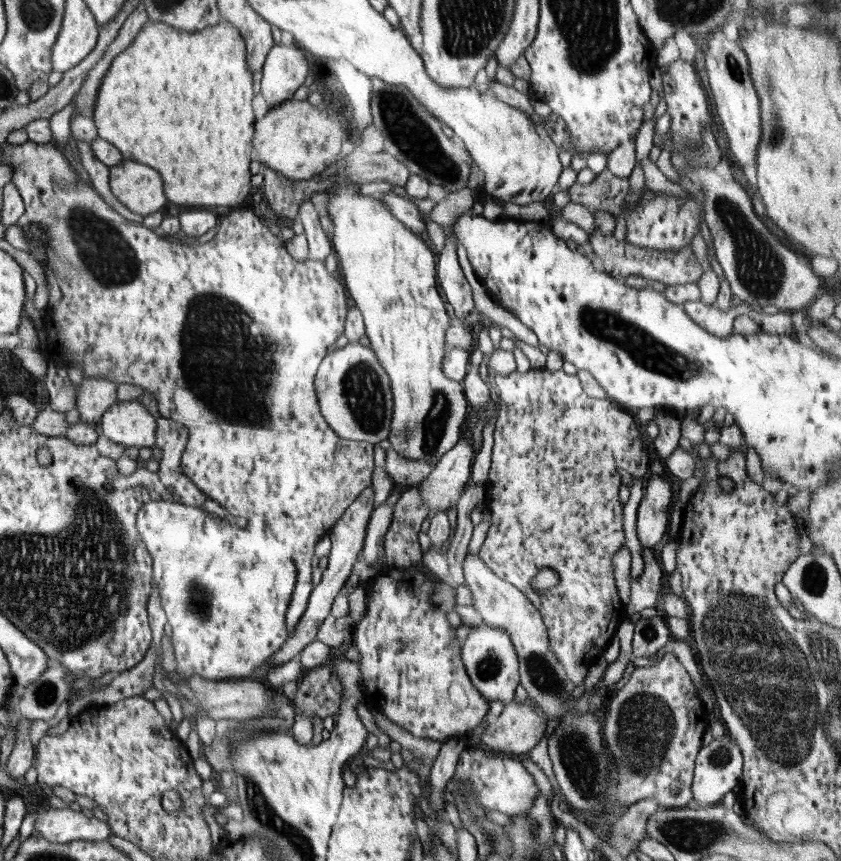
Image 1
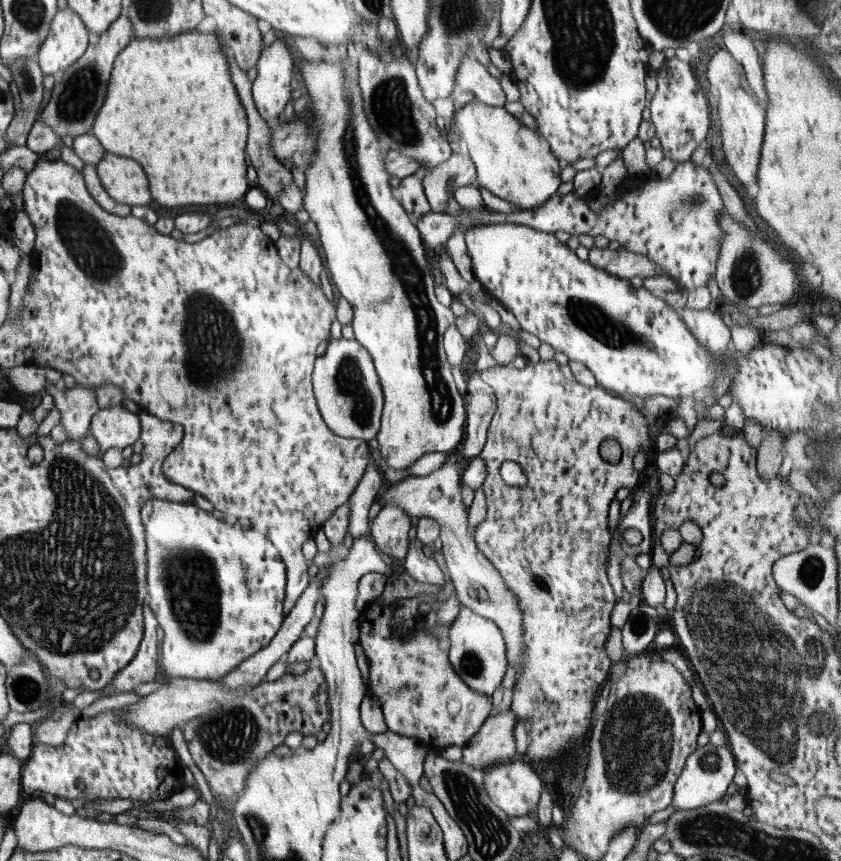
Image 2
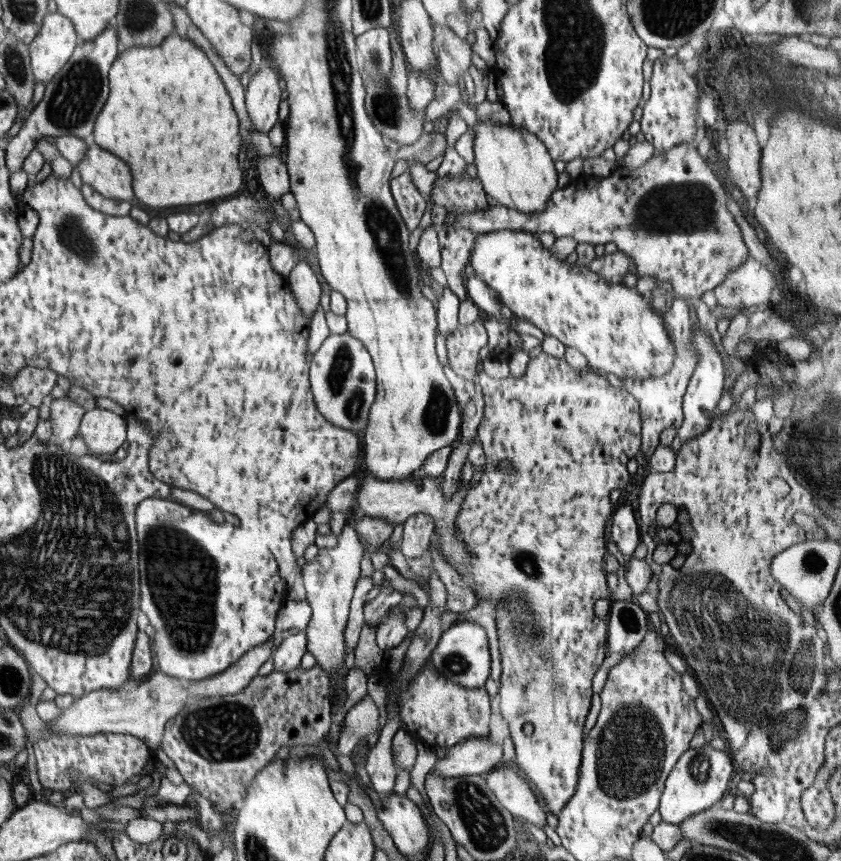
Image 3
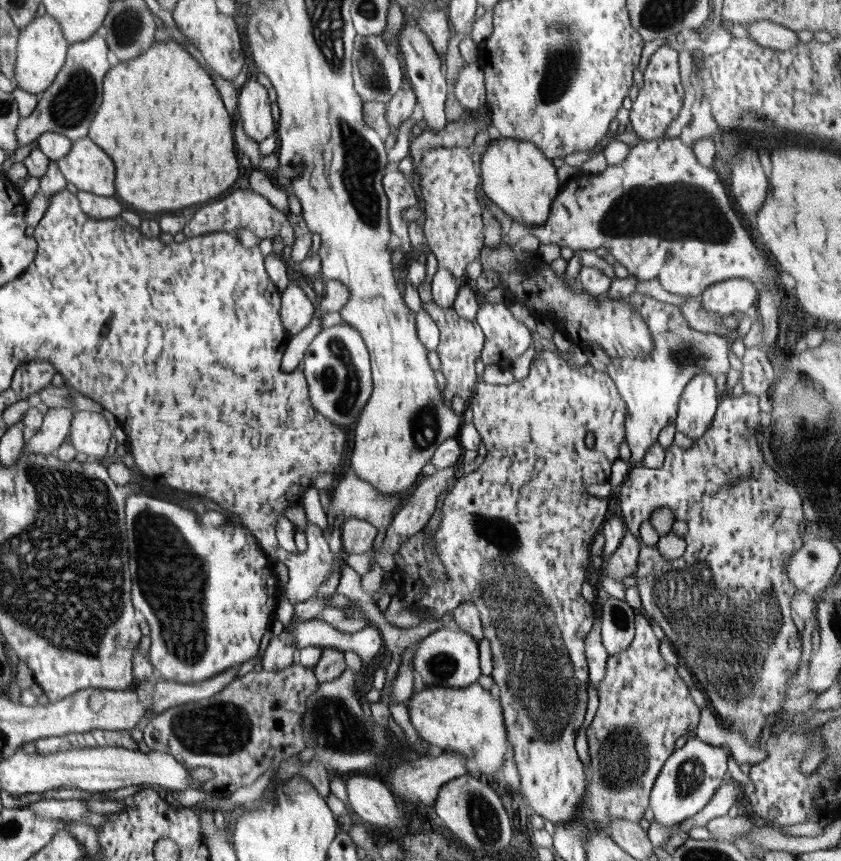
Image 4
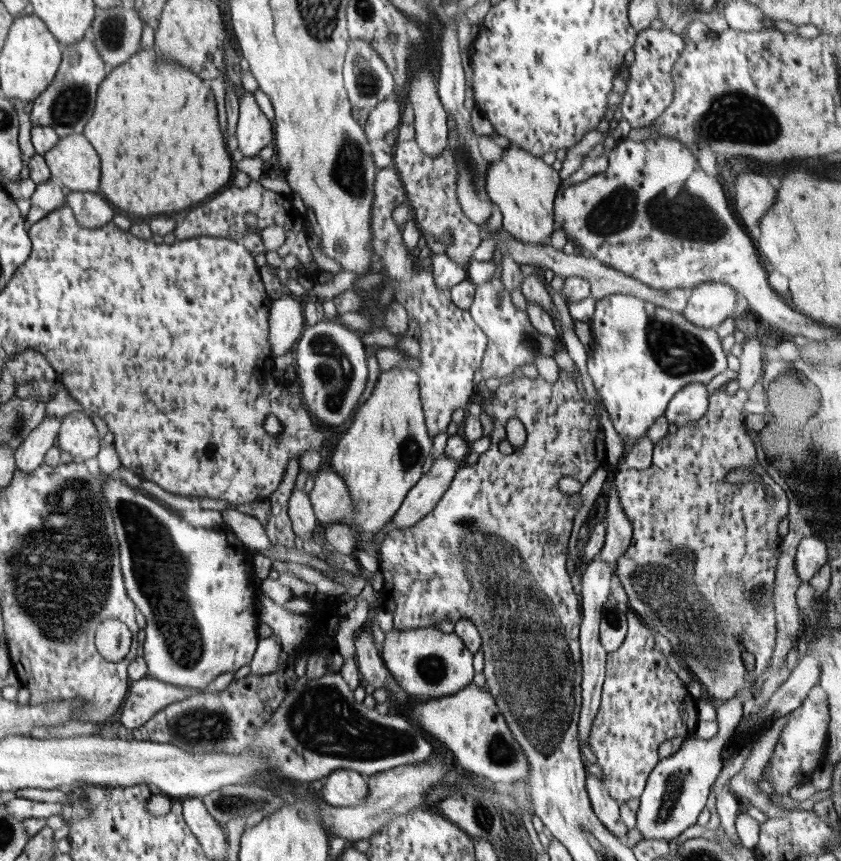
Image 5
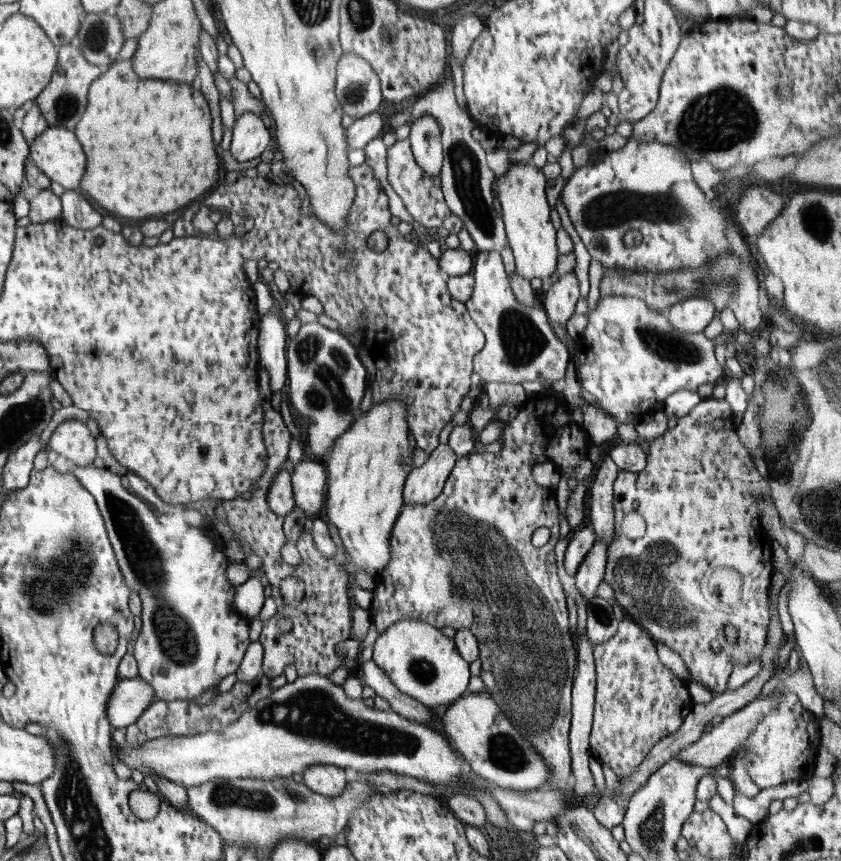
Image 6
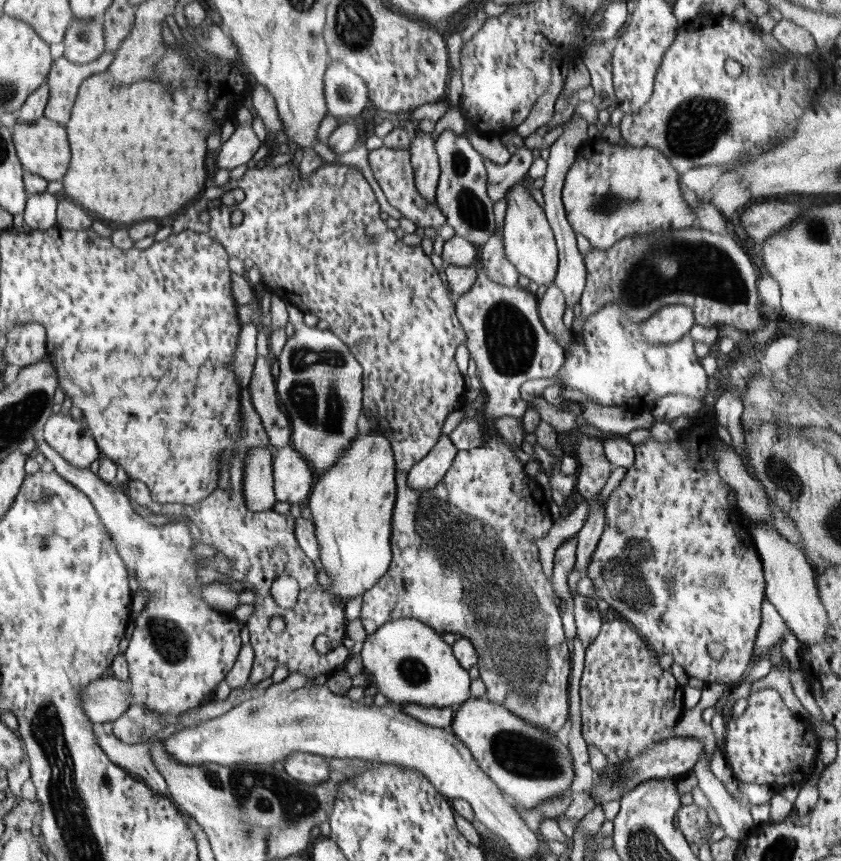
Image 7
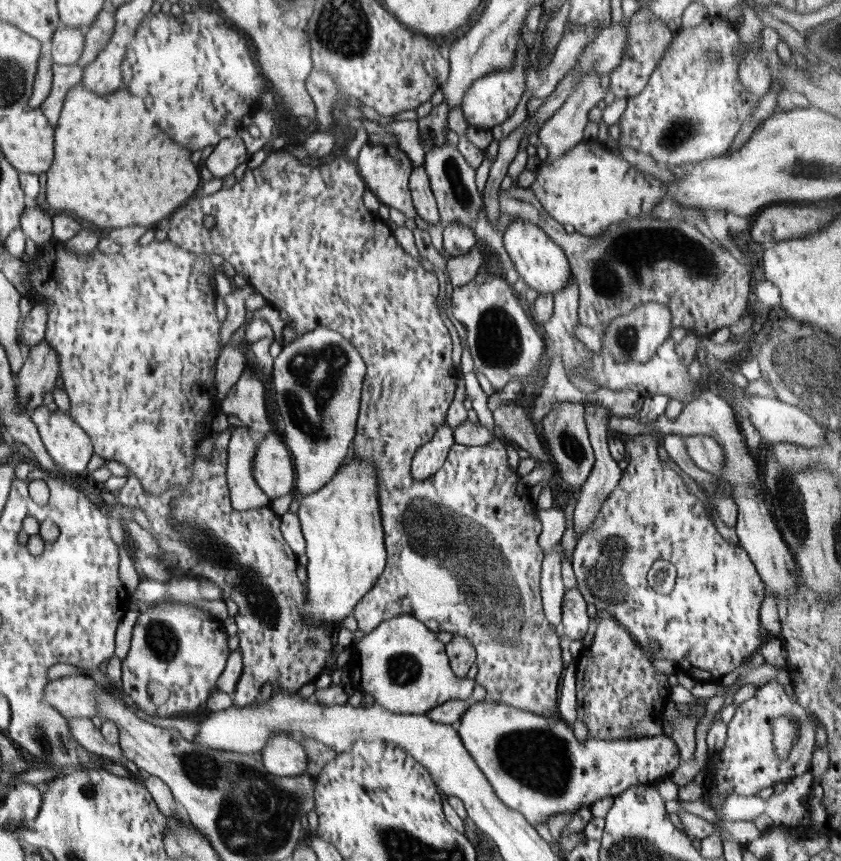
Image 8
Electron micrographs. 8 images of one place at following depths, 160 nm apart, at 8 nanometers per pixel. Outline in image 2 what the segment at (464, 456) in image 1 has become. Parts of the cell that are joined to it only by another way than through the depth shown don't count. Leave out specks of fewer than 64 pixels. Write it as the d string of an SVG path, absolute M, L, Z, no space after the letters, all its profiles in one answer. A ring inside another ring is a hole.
M457 450L448 454L448 460L444 466L424 477L406 477L395 485L384 488L376 498L376 502L382 507L396 504L404 514L412 517L429 517L434 519L440 527L439 538L443 545L446 568L450 574L450 580L457 592L457 597L463 606L472 612L490 619L502 631L506 643L506 656L512 664L512 671L521 670L523 666L523 612L520 608L518 597L511 591L500 572L478 550L474 537L468 532L468 516L460 493L461 477L465 464L460 460Z

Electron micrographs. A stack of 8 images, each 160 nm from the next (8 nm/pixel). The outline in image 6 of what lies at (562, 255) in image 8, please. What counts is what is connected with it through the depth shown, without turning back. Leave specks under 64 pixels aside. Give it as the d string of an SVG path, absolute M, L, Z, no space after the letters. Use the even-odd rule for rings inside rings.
M510 163L493 183L493 194L500 201L505 234L515 256L517 274L526 280L549 277L558 262L557 230L550 221L550 205L546 200L546 176L532 163Z

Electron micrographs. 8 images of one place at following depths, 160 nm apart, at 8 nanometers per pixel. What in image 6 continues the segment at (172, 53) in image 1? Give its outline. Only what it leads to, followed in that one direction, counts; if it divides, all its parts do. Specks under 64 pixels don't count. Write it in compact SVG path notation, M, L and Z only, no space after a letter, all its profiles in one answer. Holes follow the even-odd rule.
M122 59L115 61L111 67L104 71L88 89L86 110L83 112L82 118L76 124L74 130L79 143L83 146L83 151L88 156L88 168L85 168L86 174L83 174L81 183L79 184L81 190L88 198L92 198L98 206L102 206L104 210L122 216L122 218L146 218L146 216L156 216L156 214L170 214L186 204L190 204L192 200L204 196L206 192L212 190L218 184L218 156L214 150L214 142L212 142L212 116L210 116L210 108L208 102L204 98L204 102L196 104L194 94L198 92L196 87L191 83L174 82L172 80L156 80L155 78L143 79L135 74L133 64L130 59Z

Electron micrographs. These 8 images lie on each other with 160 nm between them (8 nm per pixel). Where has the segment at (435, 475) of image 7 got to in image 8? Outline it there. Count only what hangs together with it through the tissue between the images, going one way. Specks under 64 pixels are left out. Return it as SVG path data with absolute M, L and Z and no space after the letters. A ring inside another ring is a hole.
M446 423L439 426L430 442L422 445L411 461L411 476L413 480L424 481L440 471L448 457L450 448L454 446L454 430Z

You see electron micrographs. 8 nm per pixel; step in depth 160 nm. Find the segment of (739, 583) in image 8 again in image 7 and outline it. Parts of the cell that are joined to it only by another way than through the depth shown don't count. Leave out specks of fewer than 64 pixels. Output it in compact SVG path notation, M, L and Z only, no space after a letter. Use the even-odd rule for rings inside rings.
M713 411L709 415L702 415L701 423L690 424L690 427L686 429L684 434L678 433L676 440L672 442L662 443L650 437L646 442L633 446L634 465L628 469L624 478L620 480L619 486L612 491L610 498L608 498L605 508L607 524L592 555L592 560L589 562L586 577L592 580L596 596L605 600L614 609L619 618L628 621L638 631L638 634L652 651L659 656L670 654L676 664L680 664L680 666L685 668L689 677L697 678L704 684L716 683L730 687L731 684L741 681L746 676L747 668L753 660L755 642L762 622L762 602L766 599L766 582L762 572L762 559L759 558L755 542L752 540L747 526L740 522L738 507L730 504L730 500L728 500L730 486L718 476L716 462L708 458L704 451L704 445L707 442L718 440L716 432L719 427L717 422L715 412ZM664 581L670 583L670 588L664 586ZM710 642L720 642L720 644L726 647L726 653L720 660L714 659L708 653L706 648L708 648Z

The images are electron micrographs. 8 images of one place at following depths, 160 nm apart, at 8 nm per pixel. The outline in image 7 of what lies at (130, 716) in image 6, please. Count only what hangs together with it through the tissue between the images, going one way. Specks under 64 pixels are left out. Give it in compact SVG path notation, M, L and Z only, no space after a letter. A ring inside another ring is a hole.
M116 677L100 678L81 690L82 710L93 723L114 722L133 702L129 682Z

